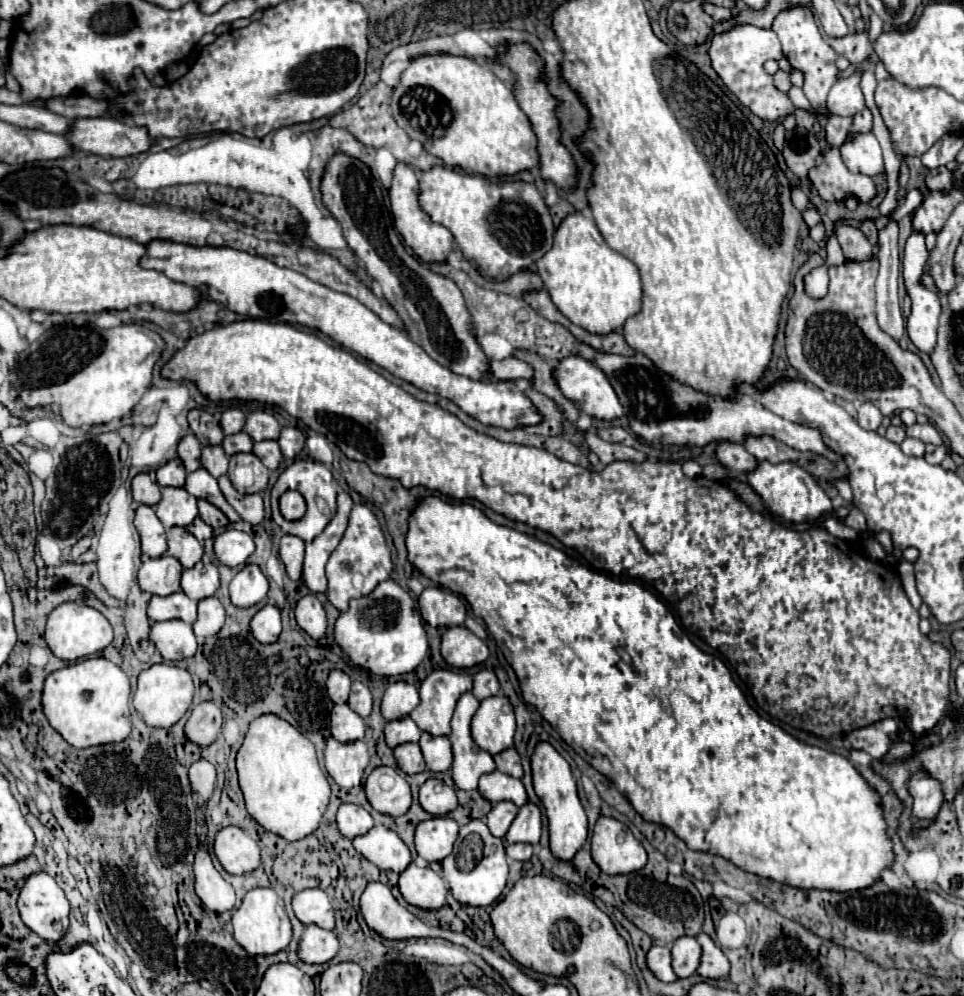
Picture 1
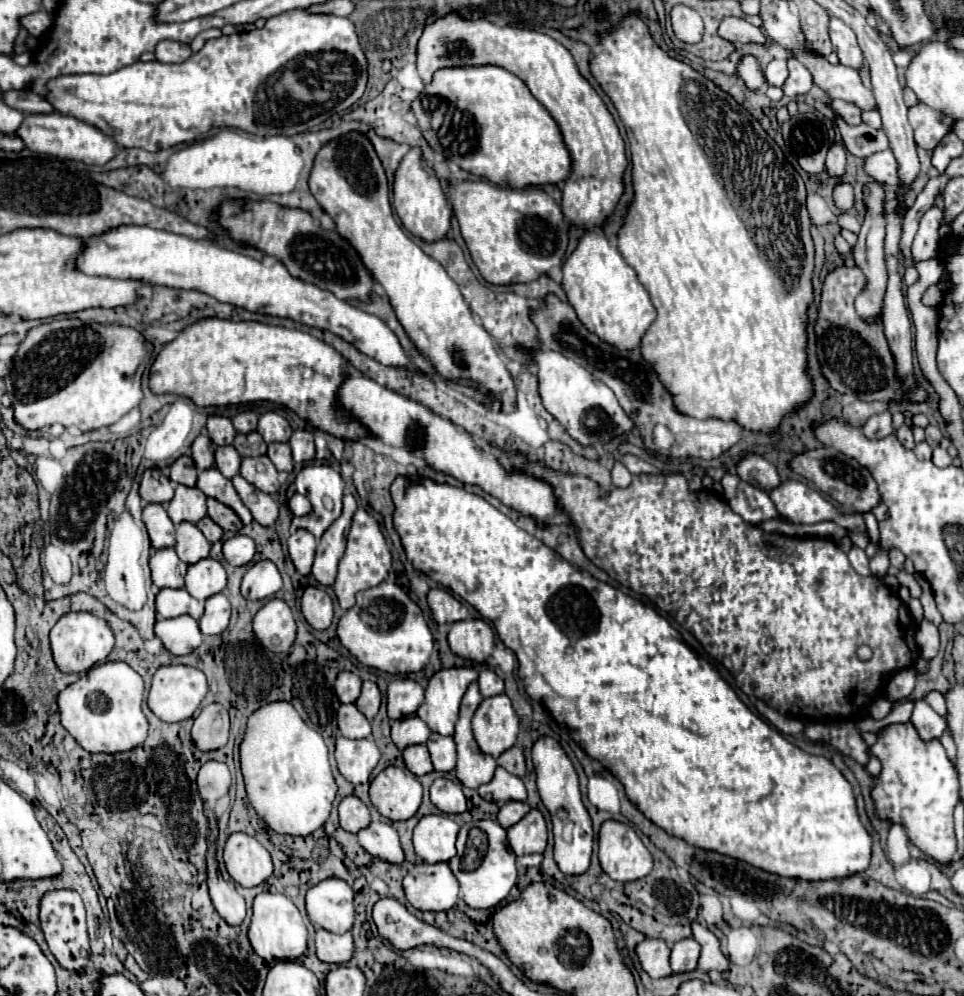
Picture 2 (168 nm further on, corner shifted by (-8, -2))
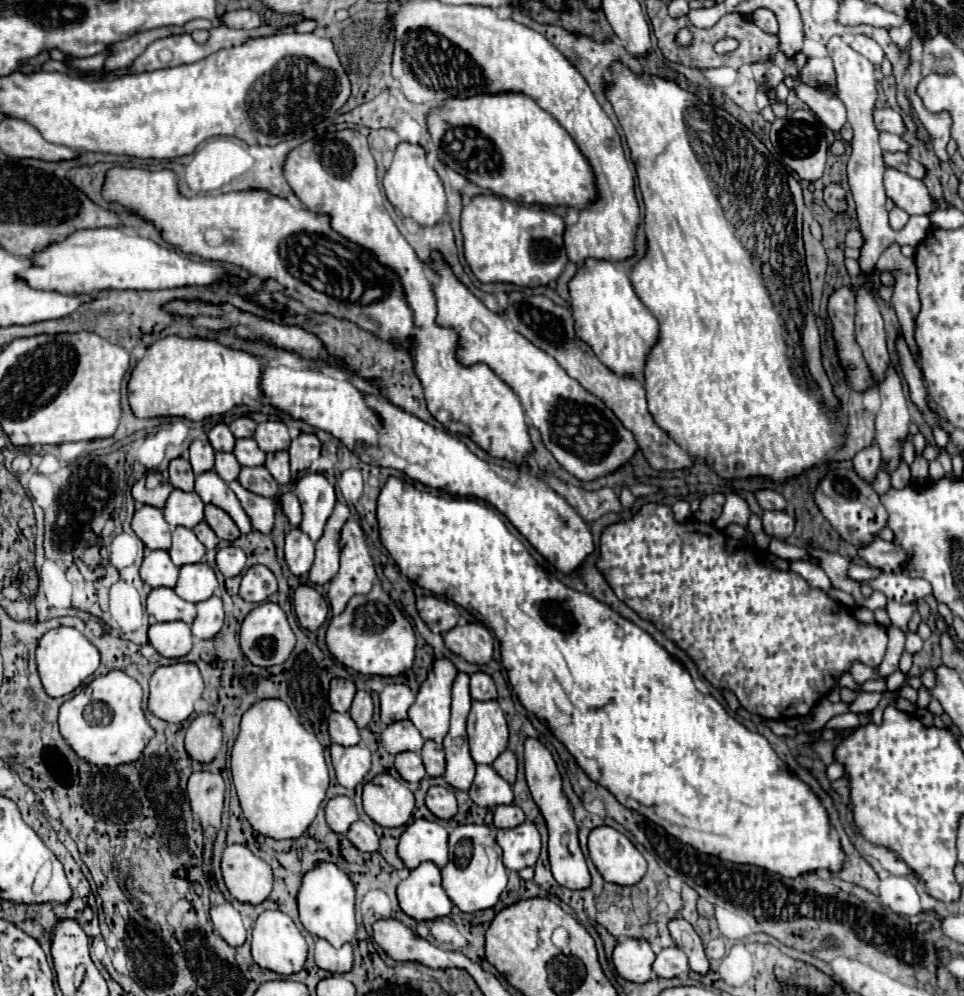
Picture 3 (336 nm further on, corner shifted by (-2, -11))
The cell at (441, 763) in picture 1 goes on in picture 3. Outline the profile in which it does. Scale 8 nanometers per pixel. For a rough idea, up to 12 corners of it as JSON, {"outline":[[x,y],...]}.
{"outline":[[432,740],[424,742],[422,760],[428,776],[446,770],[444,748]]}

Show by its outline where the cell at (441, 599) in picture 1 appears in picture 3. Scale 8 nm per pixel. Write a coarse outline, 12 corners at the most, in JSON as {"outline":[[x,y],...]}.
{"outline":[[420,596],[416,608],[426,626],[448,632],[458,624],[450,600]]}

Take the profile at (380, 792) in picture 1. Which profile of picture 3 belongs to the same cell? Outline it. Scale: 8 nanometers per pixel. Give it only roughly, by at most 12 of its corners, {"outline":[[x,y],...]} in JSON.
{"outline":[[390,774],[364,786],[364,812],[380,826],[404,826],[414,794]]}

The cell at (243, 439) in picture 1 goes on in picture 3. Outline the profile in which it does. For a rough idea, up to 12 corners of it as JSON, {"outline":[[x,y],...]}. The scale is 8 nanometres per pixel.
{"outline":[[254,438],[236,440],[234,456],[242,466],[264,464],[266,454]]}

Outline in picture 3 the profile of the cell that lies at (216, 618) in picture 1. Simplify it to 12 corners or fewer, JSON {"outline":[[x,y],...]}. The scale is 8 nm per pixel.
{"outline":[[218,596],[196,604],[192,634],[198,640],[214,638],[224,622]]}

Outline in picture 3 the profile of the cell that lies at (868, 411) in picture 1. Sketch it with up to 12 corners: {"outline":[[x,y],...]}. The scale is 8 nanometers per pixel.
{"outline":[[876,444],[854,456],[856,472],[872,482],[882,460]]}

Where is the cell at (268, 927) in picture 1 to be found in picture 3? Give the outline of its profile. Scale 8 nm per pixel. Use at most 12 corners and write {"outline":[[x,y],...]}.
{"outline":[[264,910],[252,958],[282,976],[300,972],[308,946],[292,918]]}

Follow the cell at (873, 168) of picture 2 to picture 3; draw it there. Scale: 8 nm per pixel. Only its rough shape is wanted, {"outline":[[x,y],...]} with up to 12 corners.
{"outline":[[884,172],[886,196],[912,214],[930,214],[934,200],[922,180]]}

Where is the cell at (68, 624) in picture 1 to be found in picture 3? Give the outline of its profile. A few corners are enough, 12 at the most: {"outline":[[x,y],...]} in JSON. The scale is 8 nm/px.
{"outline":[[76,628],[40,638],[46,692],[66,696],[98,670],[100,652]]}

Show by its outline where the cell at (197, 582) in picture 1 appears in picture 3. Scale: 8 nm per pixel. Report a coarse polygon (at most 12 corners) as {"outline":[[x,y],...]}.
{"outline":[[208,564],[180,568],[174,592],[186,602],[208,600],[218,580]]}

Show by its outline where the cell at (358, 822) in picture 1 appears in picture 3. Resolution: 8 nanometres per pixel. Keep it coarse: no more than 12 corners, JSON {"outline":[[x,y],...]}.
{"outline":[[336,796],[326,804],[326,822],[346,834],[358,820],[352,798]]}

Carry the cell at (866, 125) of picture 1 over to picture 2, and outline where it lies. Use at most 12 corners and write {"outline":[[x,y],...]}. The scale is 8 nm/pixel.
{"outline":[[836,117],[846,149],[864,159],[890,147],[884,131],[848,127]]}

